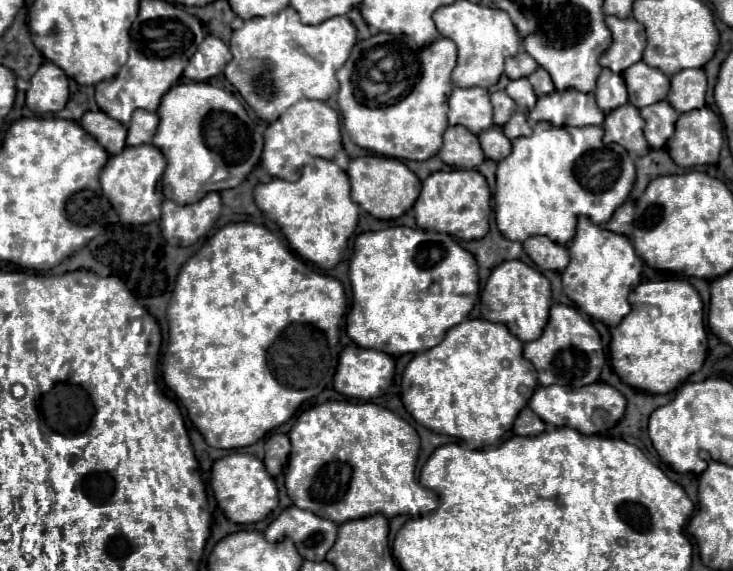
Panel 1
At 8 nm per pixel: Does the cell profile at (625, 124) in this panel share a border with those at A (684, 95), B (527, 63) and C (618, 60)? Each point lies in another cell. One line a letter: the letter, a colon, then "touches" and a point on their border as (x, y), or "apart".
A: apart
B: apart
C: apart

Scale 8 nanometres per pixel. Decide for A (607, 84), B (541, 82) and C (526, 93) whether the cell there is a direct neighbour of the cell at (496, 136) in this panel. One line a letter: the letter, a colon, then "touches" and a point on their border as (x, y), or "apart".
A: apart
B: apart
C: apart

